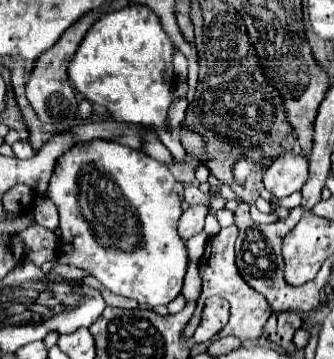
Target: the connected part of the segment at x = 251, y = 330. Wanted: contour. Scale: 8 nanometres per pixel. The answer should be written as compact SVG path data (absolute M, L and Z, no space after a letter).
M226 227L222 229L218 235L208 239L208 247L204 251L204 255L200 259L199 273L202 279L202 291L200 299L202 299L202 310L207 298L212 295L224 297L230 303L230 321L228 325L215 335L209 342L226 337L226 335L234 335L238 339L258 339L264 333L264 325L268 321L268 317L272 315L272 309L268 307L264 295L256 293L252 287L248 287L248 283L244 283L242 275L238 273L238 267L234 263L234 241L238 237L238 227Z

